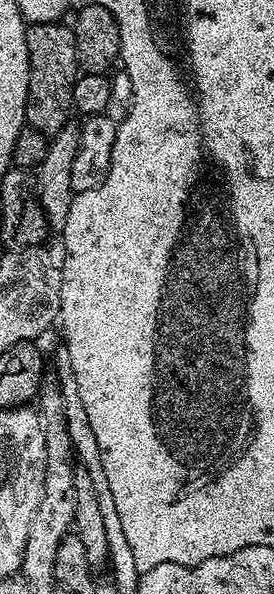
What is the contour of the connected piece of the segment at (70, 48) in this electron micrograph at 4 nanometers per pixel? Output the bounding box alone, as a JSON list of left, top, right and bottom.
[26,21,80,135]

